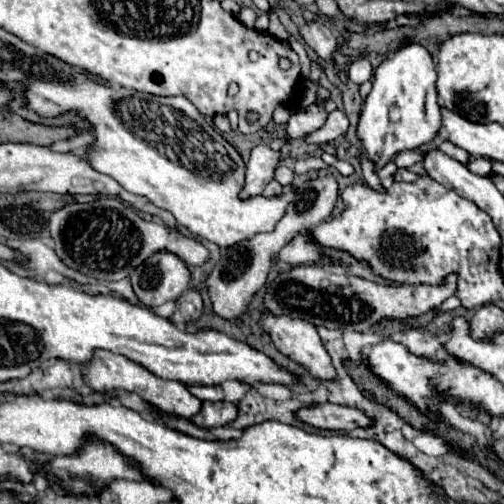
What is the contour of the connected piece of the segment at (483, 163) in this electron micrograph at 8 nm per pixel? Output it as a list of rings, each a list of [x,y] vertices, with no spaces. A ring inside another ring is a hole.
[[[479,157],[479,159],[471,159],[467,163],[467,167],[477,173],[477,175],[491,175],[491,159],[485,159],[485,157]]]

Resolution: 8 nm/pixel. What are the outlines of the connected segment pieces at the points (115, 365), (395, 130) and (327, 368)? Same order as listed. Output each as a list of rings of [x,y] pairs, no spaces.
[[[95,351],[95,357],[91,363],[87,363],[87,367],[89,367],[89,373],[83,377],[85,377],[85,383],[93,391],[111,391],[111,389],[135,391],[161,413],[169,413],[169,415],[177,415],[177,417],[185,417],[185,419],[191,419],[193,415],[197,415],[201,411],[203,403],[195,395],[189,393],[185,383],[165,381],[165,379],[153,375],[151,371],[147,371],[143,365],[139,365],[123,355],[115,355],[111,351]]]
[[[405,45],[397,53],[391,53],[373,75],[373,89],[365,99],[357,137],[361,139],[363,153],[375,163],[375,171],[385,167],[401,151],[417,149],[435,139],[441,127],[441,119],[435,125],[425,115],[427,87],[437,81],[437,71],[431,55],[421,45]]]
[[[263,311],[261,313],[259,325],[261,325],[261,329],[265,329],[271,335],[275,347],[283,355],[287,355],[291,361],[303,365],[305,369],[309,369],[313,377],[317,377],[317,379],[335,379],[337,377],[335,375],[335,369],[331,365],[331,357],[325,351],[325,347],[323,347],[323,343],[319,339],[319,333],[315,329],[315,325],[305,323],[303,319],[297,319],[297,317],[289,317],[289,315],[273,315],[271,311]]]

